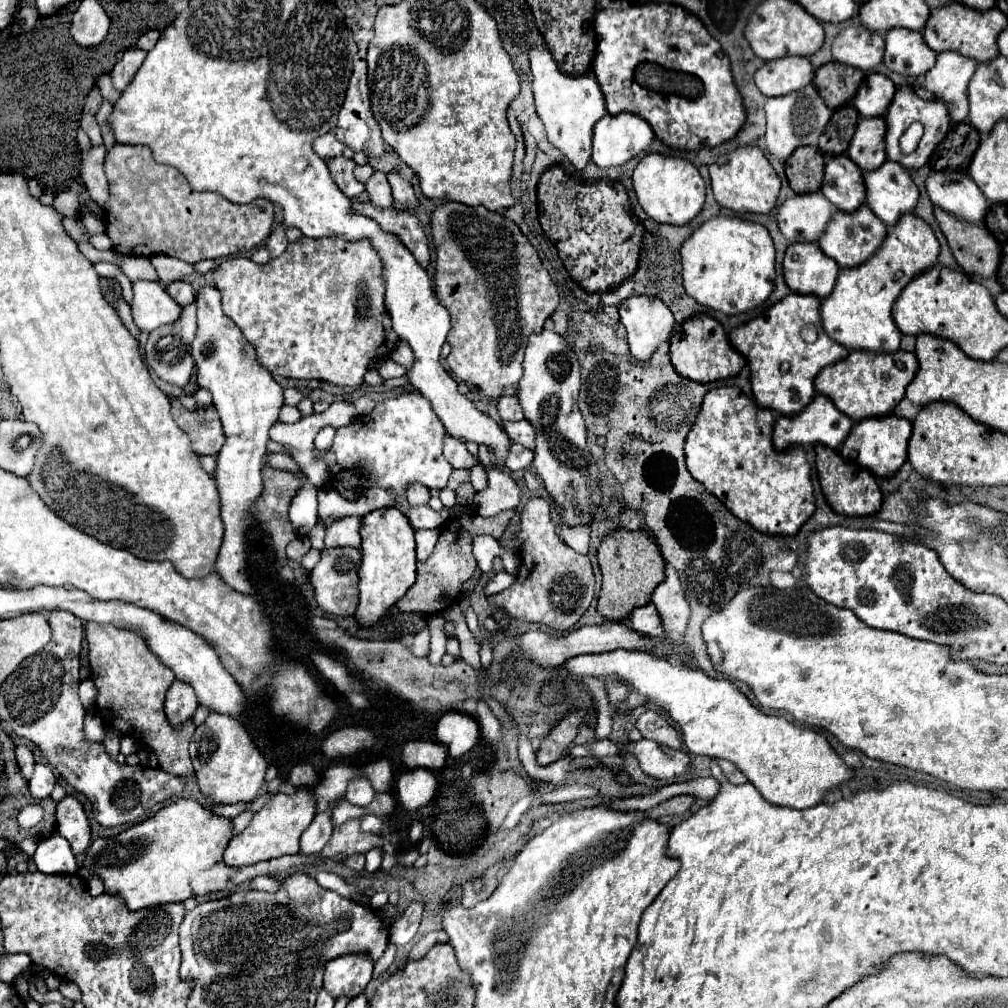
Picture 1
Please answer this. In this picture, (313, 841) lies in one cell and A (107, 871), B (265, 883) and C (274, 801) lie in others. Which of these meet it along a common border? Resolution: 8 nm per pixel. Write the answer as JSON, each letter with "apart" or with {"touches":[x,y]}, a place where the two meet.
{"A":{"touches":[308,854]},"B":"apart","C":{"touches":[304,830]}}

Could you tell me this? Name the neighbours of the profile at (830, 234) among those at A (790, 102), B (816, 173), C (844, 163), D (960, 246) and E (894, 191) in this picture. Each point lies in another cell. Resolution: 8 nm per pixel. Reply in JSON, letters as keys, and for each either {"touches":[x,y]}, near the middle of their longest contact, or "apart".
{"A":"apart","B":"apart","C":{"touches":[850,212]},"D":"apart","E":{"touches":[876,216]}}

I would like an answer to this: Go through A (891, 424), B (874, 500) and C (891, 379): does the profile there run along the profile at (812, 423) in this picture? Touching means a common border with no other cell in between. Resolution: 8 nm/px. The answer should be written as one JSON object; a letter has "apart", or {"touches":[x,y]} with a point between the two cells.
{"A":{"touches":[845,437]},"B":{"touches":[826,447]},"C":{"touches":[837,407]}}

